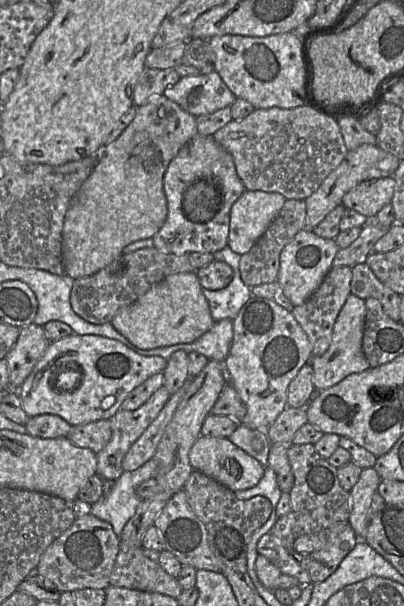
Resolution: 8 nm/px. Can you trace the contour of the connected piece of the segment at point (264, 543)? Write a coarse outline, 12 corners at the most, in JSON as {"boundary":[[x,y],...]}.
{"boundary":[[267,533],[256,549],[283,575],[302,584],[313,583],[309,574],[284,548]]}

